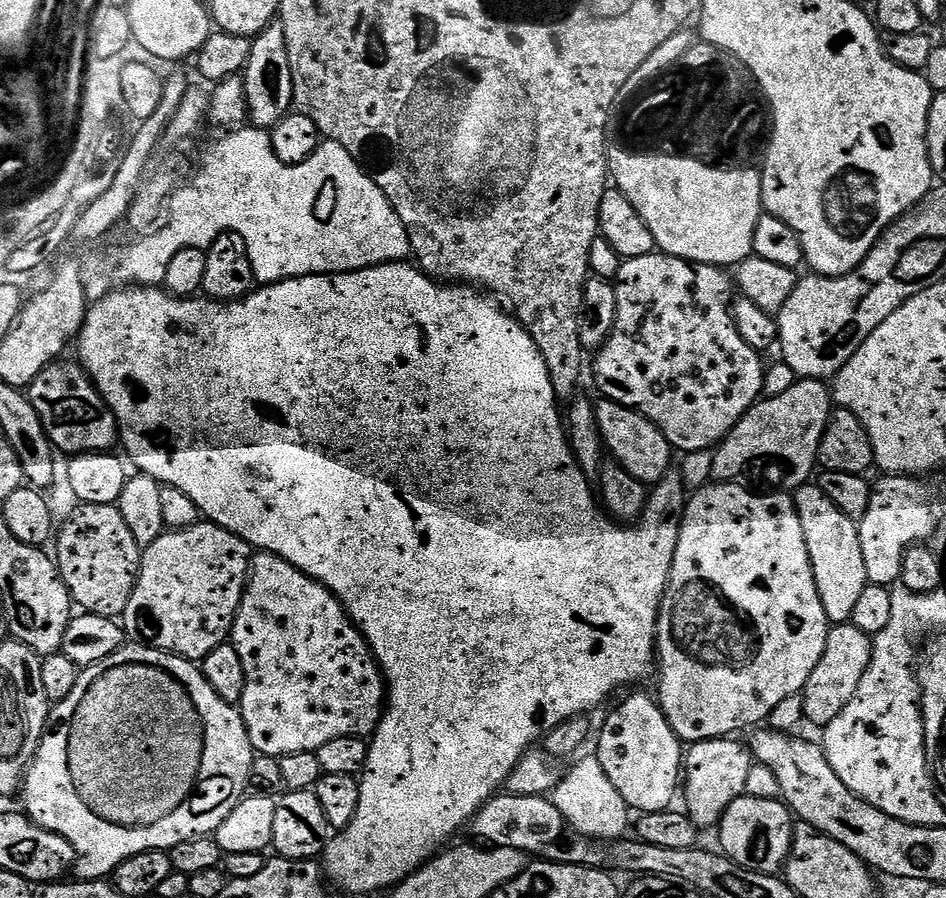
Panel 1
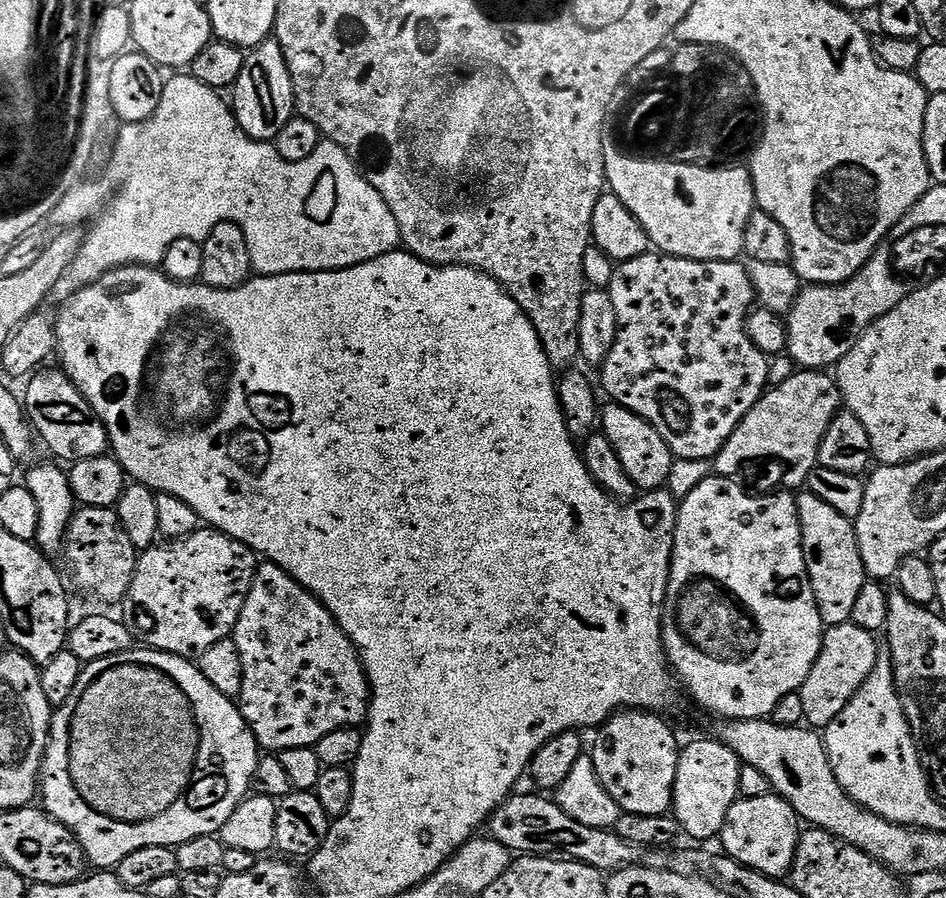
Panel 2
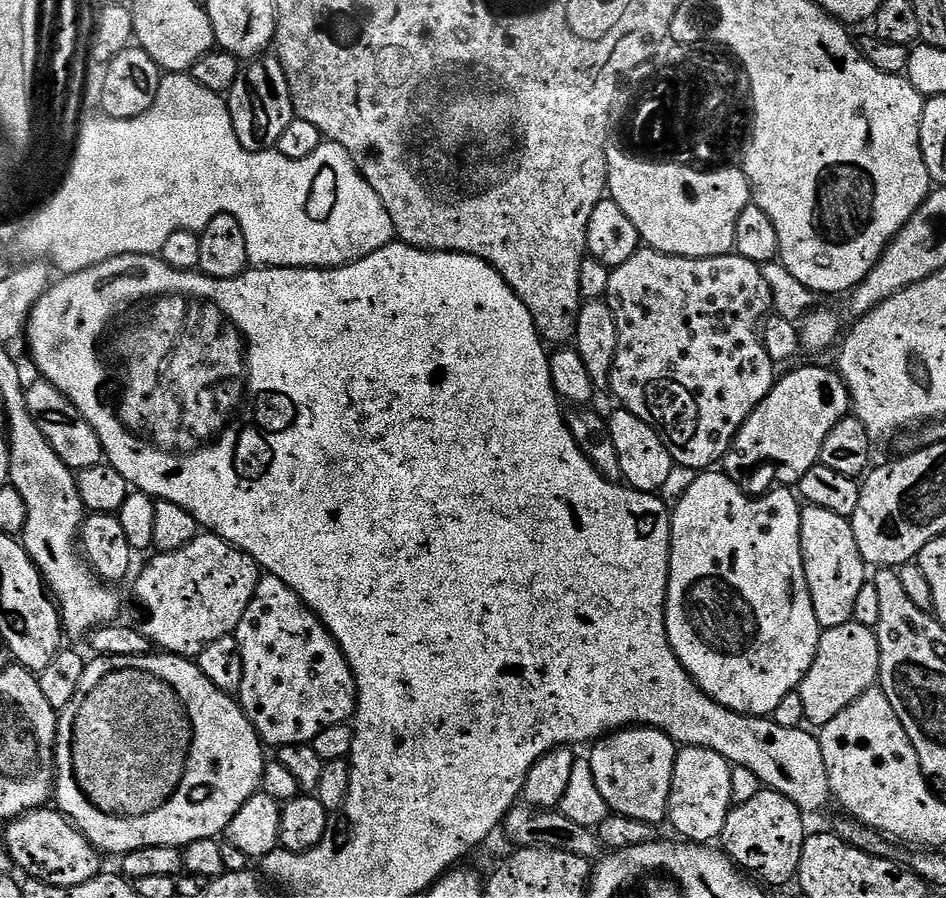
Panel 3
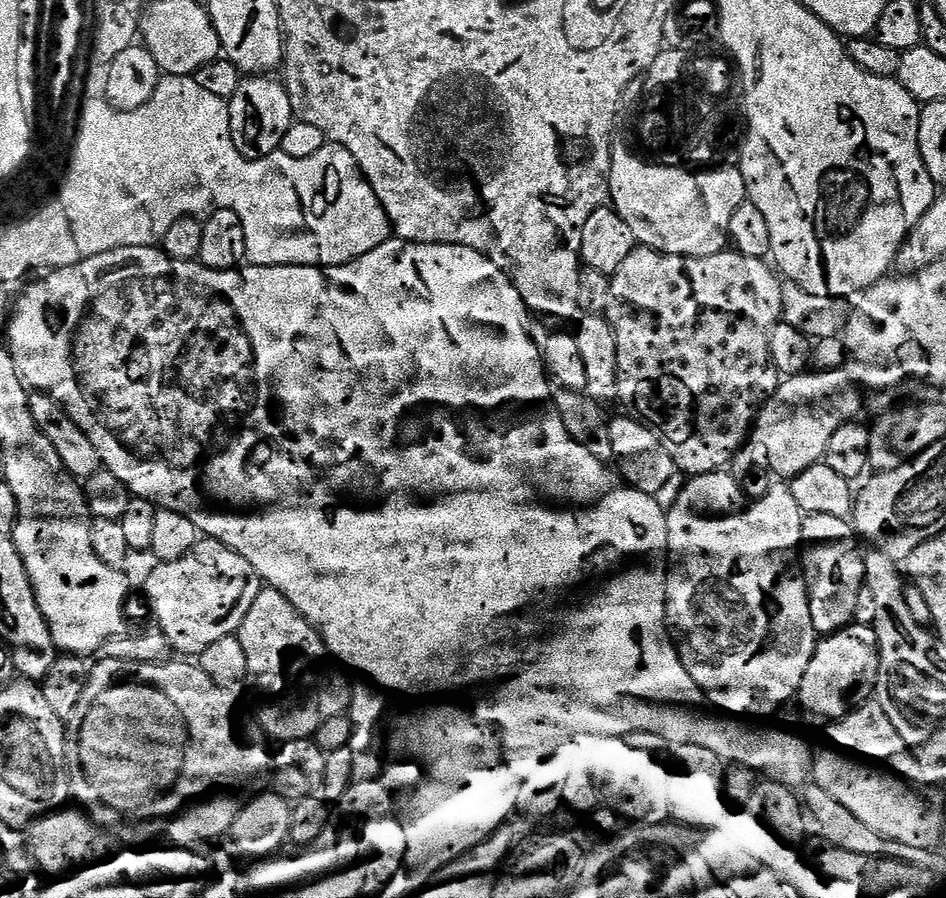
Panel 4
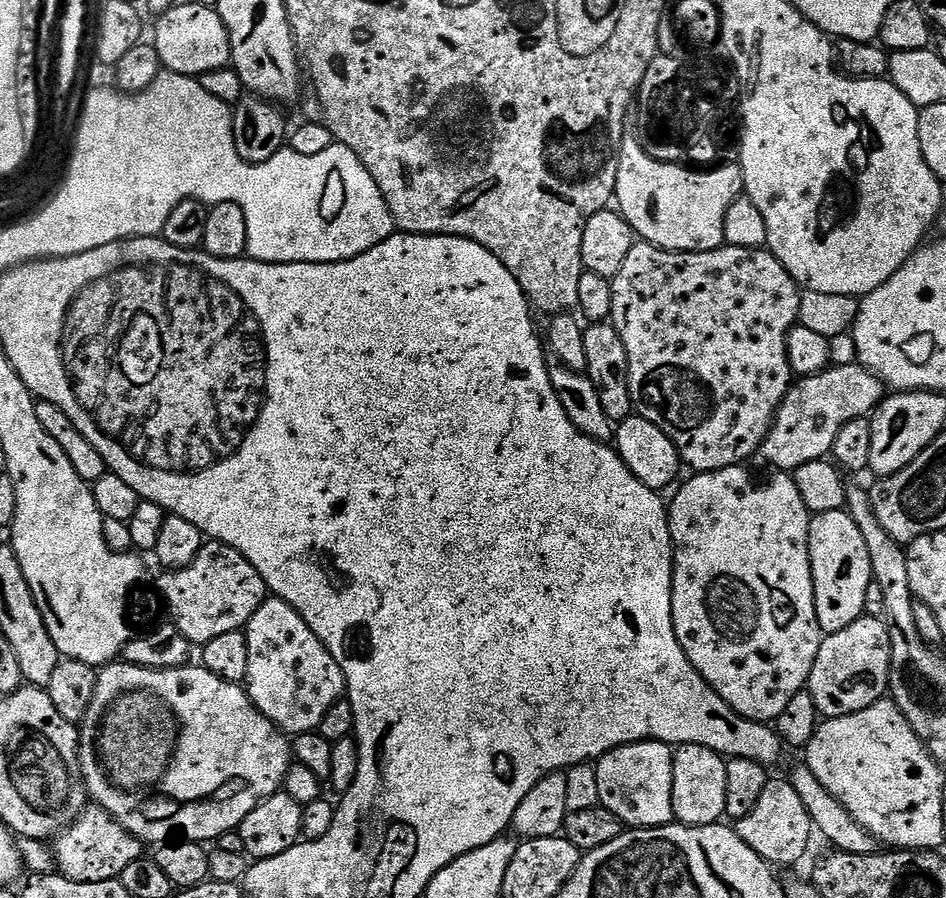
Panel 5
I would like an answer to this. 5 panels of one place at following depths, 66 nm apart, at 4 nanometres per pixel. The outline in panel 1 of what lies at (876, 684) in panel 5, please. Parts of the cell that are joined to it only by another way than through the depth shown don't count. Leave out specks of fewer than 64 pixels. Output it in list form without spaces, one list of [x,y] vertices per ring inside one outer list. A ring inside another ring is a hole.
[[[851,622],[829,627],[826,638],[826,650],[822,650],[822,658],[818,658],[818,666],[814,666],[814,674],[806,678],[803,690],[804,719],[810,725],[817,724],[820,730],[827,728],[842,710],[854,698],[854,690],[858,690],[858,682],[862,682],[862,674],[866,674],[866,666],[872,661],[873,637],[855,628]]]

